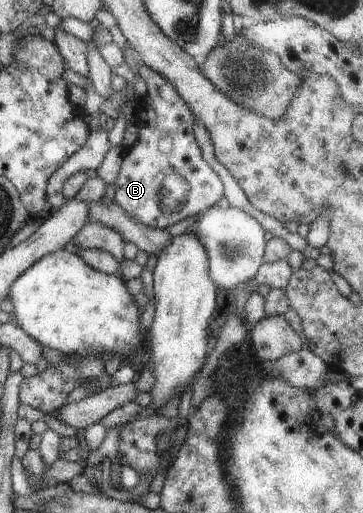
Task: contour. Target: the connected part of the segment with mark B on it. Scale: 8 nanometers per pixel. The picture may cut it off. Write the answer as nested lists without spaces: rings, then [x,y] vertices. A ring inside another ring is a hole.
[[[140,61],[137,64],[147,91],[134,105],[133,120],[139,126],[139,132],[133,146],[122,154],[119,174],[113,183],[113,202],[139,224],[164,229],[216,205],[222,198],[222,183],[201,157],[188,104],[161,74]]]

